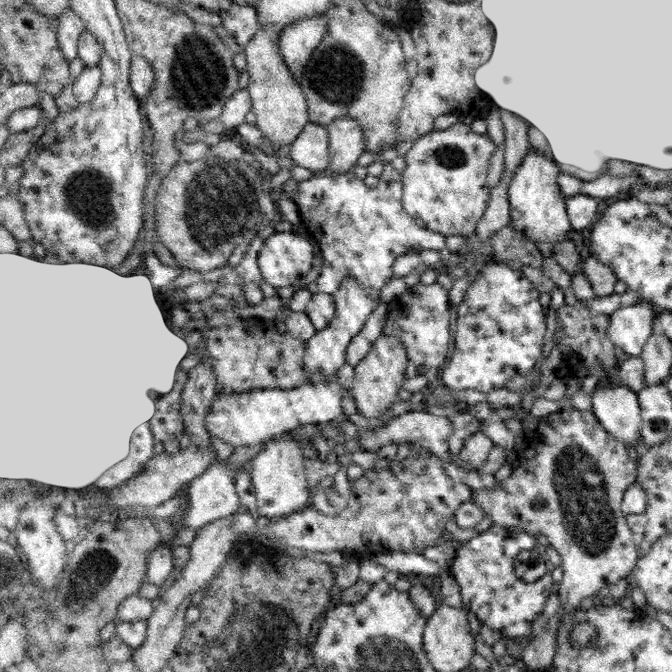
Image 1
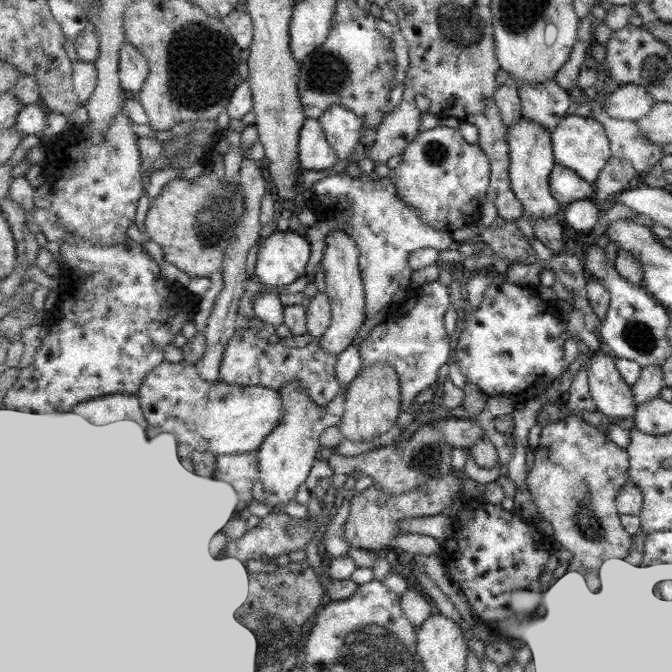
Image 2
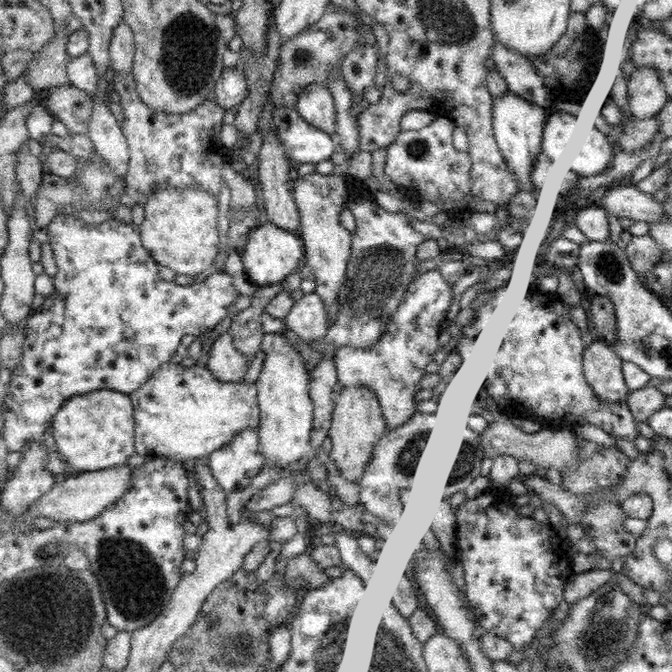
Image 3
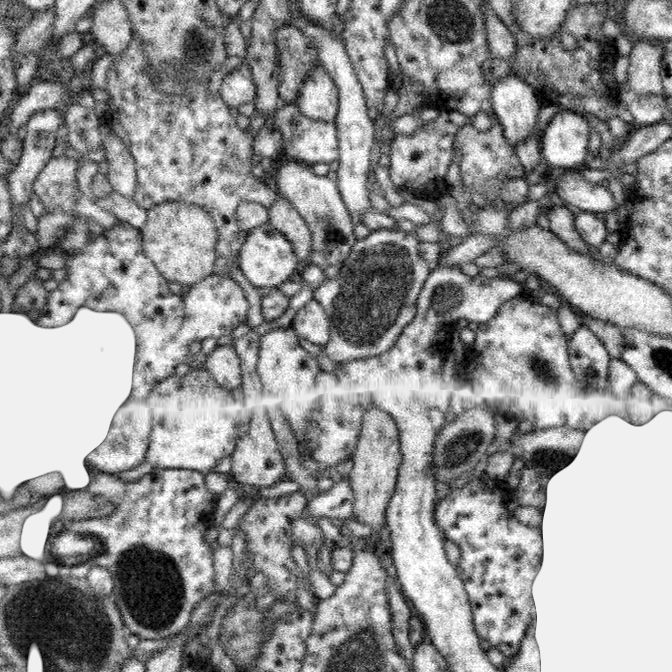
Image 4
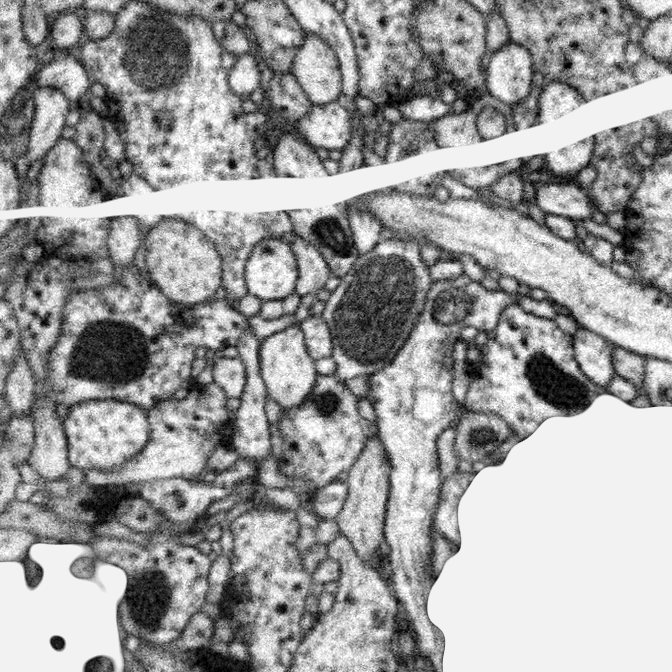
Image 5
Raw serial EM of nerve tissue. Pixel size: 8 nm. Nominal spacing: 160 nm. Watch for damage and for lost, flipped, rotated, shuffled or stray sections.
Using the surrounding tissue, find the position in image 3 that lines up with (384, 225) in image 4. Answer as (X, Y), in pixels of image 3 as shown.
(380, 222)

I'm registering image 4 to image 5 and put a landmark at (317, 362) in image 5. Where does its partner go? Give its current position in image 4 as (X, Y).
(311, 354)

